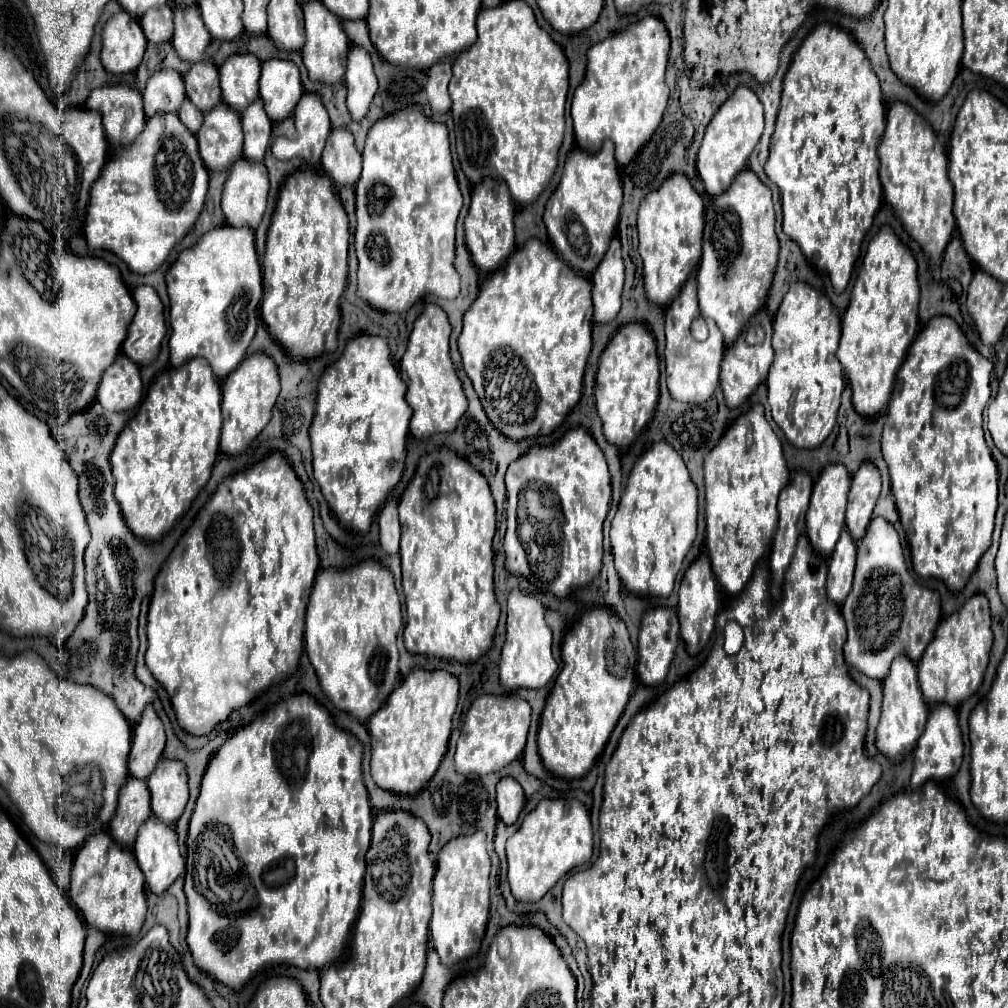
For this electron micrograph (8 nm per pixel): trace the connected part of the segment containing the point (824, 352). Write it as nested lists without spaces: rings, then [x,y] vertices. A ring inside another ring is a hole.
[[[794,282],[774,316],[774,362],[768,372],[768,400],[772,418],[796,448],[816,448],[832,432],[844,390],[842,366],[836,358],[840,342],[840,316],[830,300],[806,282]],[[796,392],[792,418],[788,400]]]

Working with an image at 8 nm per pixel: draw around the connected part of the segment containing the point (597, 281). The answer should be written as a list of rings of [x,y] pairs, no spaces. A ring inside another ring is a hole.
[[[614,238],[606,256],[592,276],[592,300],[594,300],[594,322],[608,324],[620,312],[620,294],[624,286],[624,262],[620,252],[620,240]]]

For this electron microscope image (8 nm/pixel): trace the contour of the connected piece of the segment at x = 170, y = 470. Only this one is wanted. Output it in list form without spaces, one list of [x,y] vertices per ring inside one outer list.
[[[194,358],[180,368],[170,368],[156,376],[150,386],[138,414],[124,426],[116,446],[112,450],[110,462],[114,472],[114,496],[120,504],[122,516],[132,530],[132,534],[144,542],[162,540],[174,522],[190,508],[192,500],[198,496],[200,488],[210,480],[214,462],[218,458],[218,438],[222,428],[220,414],[220,384],[214,378],[208,362],[204,358]]]

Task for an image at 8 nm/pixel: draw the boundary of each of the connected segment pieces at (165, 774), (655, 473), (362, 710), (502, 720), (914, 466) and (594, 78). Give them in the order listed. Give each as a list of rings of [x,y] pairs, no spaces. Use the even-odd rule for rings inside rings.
[[[162,758],[146,784],[152,794],[152,814],[160,822],[174,826],[190,798],[184,764]]]
[[[656,442],[648,452],[644,452],[628,478],[628,484],[622,492],[618,512],[612,520],[610,530],[610,542],[612,542],[612,554],[616,562],[616,572],[622,580],[622,586],[636,596],[670,596],[676,574],[684,562],[684,556],[688,554],[694,538],[696,538],[696,514],[698,514],[698,496],[696,486],[688,476],[688,468],[684,466],[684,460],[668,442]]]
[[[364,560],[350,568],[326,568],[316,576],[305,617],[304,649],[318,674],[324,694],[332,700],[336,708],[348,712],[362,724],[368,722],[372,714],[386,704],[388,696],[400,680],[396,646],[396,634],[400,626],[402,612],[394,578],[392,572],[380,562]]]
[[[484,694],[472,702],[462,734],[456,746],[456,770],[460,774],[492,774],[514,762],[526,746],[526,736],[530,728],[530,704],[516,694],[492,696]]]
[[[934,316],[916,336],[904,364],[898,370],[888,418],[882,434],[882,456],[890,470],[892,494],[908,534],[914,572],[944,580],[952,592],[960,592],[988,550],[998,506],[998,470],[986,446],[982,412],[990,398],[992,364],[968,344],[950,316]]]
[[[646,16],[588,50],[586,76],[572,100],[574,134],[582,150],[596,152],[610,138],[616,146],[616,160],[624,166],[652,138],[656,126],[662,122],[670,94],[664,76],[668,50],[668,30],[656,16]]]

